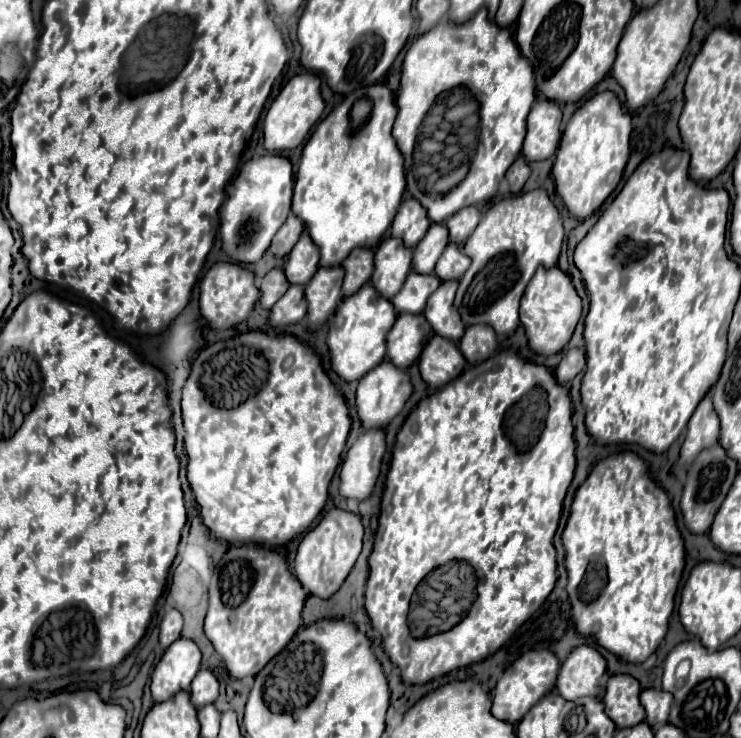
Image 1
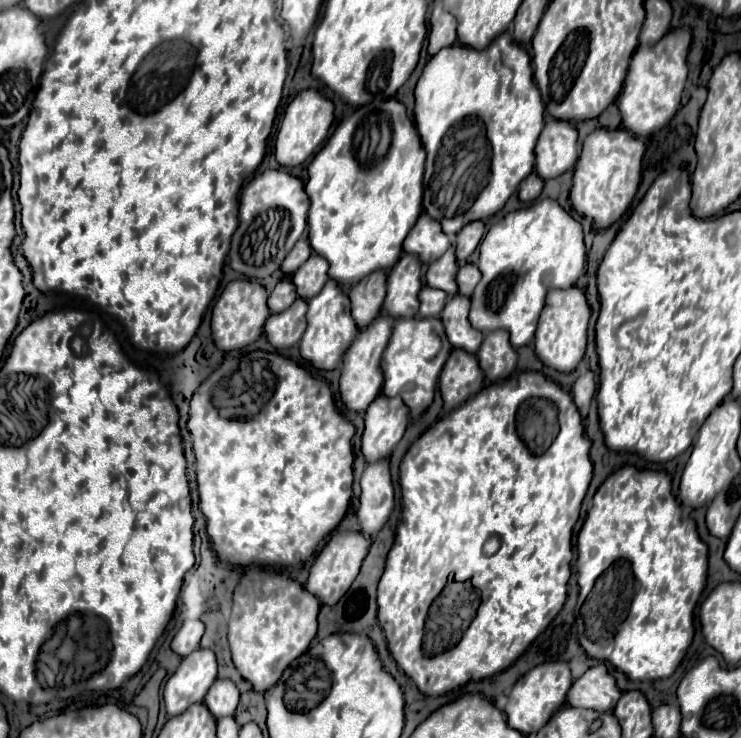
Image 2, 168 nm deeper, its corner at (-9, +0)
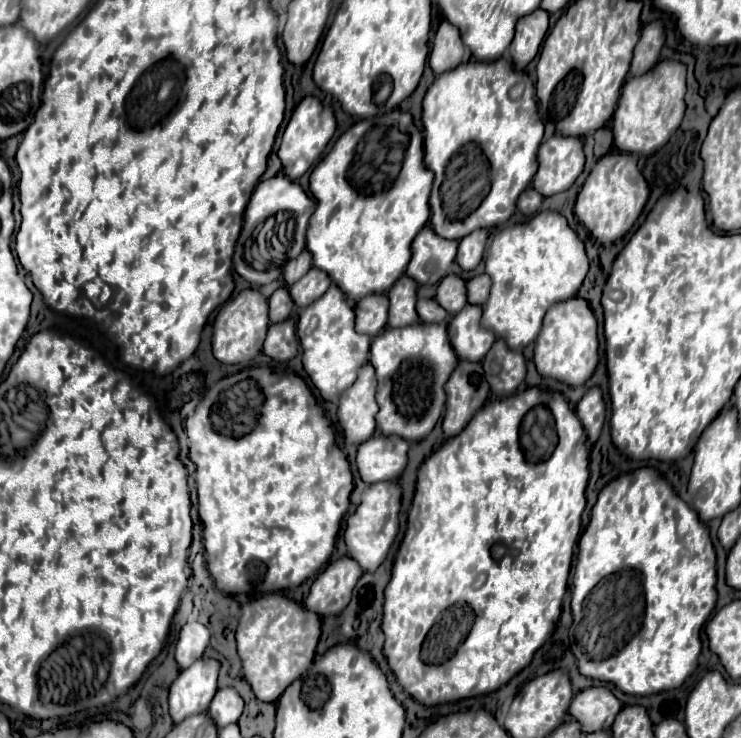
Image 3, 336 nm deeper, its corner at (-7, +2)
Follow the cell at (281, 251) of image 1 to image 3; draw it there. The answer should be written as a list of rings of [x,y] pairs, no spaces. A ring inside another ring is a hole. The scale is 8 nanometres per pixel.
[[[303,250],[295,260],[287,262],[285,270],[283,270],[283,278],[285,278],[285,284],[291,286],[295,284],[299,278],[303,278],[303,274],[307,274],[307,270],[311,268],[313,260],[311,260],[311,254],[307,250]]]

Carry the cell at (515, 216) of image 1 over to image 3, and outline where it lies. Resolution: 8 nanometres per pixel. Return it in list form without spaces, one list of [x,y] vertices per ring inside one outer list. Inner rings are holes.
[[[539,212],[525,224],[515,224],[511,228],[505,228],[501,234],[493,238],[491,246],[487,248],[487,256],[485,256],[485,272],[491,276],[493,286],[491,286],[489,300],[483,306],[483,326],[491,328],[511,348],[529,346],[539,336],[547,310],[555,302],[573,298],[579,286],[583,284],[587,270],[589,270],[589,260],[587,260],[583,242],[569,228],[567,220],[561,214]]]

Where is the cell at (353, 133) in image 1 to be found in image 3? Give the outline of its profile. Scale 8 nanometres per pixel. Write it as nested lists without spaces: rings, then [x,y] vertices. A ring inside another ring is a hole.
[[[393,110],[385,116],[379,116],[379,118],[371,118],[371,120],[361,120],[357,122],[355,126],[351,126],[345,134],[341,134],[341,138],[333,144],[333,148],[323,156],[323,160],[313,168],[311,172],[311,194],[313,198],[317,200],[317,208],[309,220],[309,228],[307,228],[307,250],[311,252],[313,256],[313,266],[327,272],[331,276],[331,280],[347,294],[347,298],[351,302],[359,302],[361,298],[369,296],[369,294],[385,294],[389,292],[389,288],[405,274],[407,270],[407,264],[411,260],[411,242],[413,238],[427,226],[429,222],[429,216],[431,216],[431,210],[429,210],[429,194],[431,194],[431,186],[433,186],[433,180],[435,176],[431,174],[429,168],[425,168],[425,162],[423,162],[423,134],[421,130],[413,124],[413,118],[411,114],[407,112],[399,112],[399,110]]]

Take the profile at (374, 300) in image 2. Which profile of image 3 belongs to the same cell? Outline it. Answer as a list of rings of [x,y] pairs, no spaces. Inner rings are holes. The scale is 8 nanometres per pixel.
[[[369,294],[359,300],[355,306],[355,330],[359,330],[359,334],[377,336],[387,326],[387,310],[389,300],[385,294]]]

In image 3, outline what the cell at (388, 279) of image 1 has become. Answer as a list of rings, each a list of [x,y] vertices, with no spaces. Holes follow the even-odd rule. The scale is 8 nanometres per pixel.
[[[403,276],[399,278],[399,282],[389,290],[389,328],[399,328],[399,326],[411,326],[419,320],[417,316],[417,310],[415,310],[415,304],[417,304],[417,282],[409,276]]]

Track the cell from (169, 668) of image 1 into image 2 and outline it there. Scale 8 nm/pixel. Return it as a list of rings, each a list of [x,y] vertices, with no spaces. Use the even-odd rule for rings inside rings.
[[[199,648],[189,656],[185,656],[163,688],[167,714],[177,716],[185,712],[191,704],[201,702],[215,678],[217,678],[217,662],[211,650]]]

